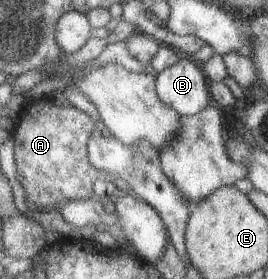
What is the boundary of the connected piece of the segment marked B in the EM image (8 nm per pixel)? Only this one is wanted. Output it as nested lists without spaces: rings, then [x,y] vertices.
[[[180,56],[175,64],[154,74],[154,91],[178,116],[197,114],[212,103],[208,81],[189,56]]]

